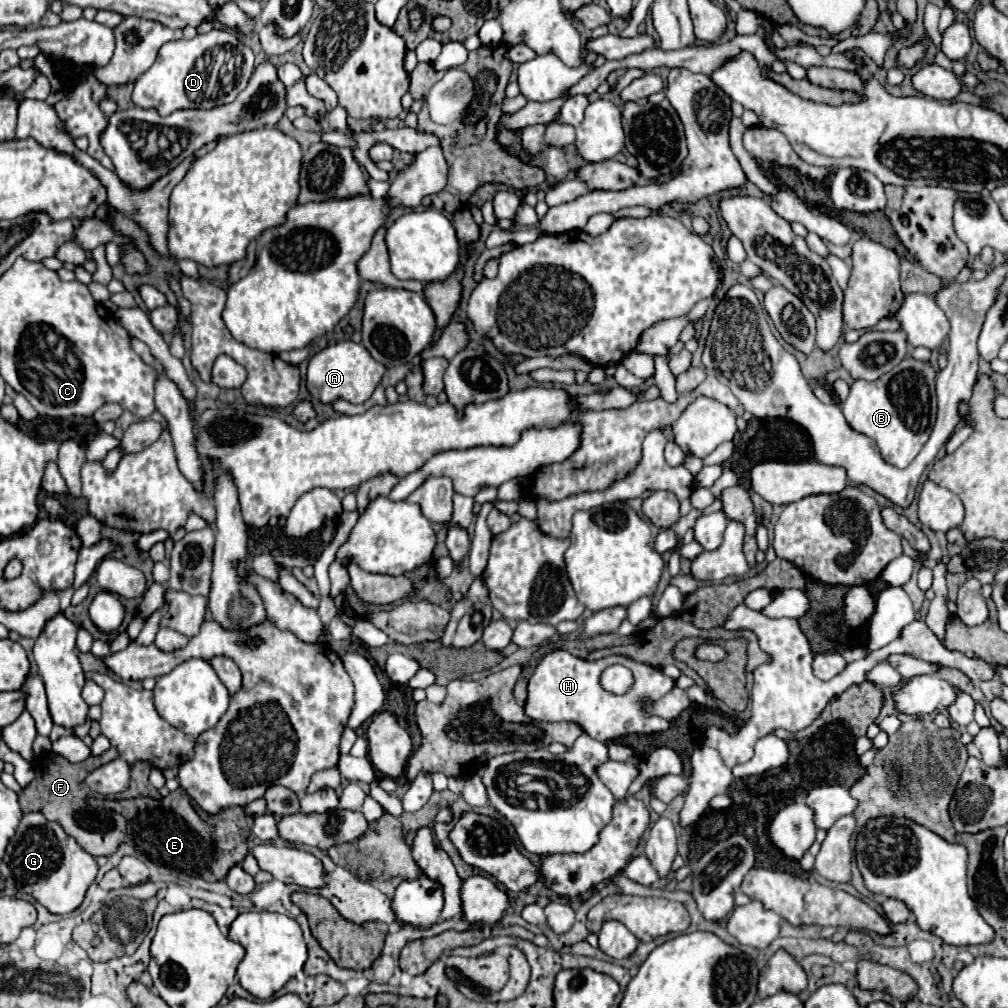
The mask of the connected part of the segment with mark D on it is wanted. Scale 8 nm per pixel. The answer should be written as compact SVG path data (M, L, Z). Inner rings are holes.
M212 29L194 39L168 41L160 47L154 65L138 77L132 91L132 101L142 107L154 107L160 115L170 115L178 109L212 109L224 101L236 99L246 87L254 69L254 53L228 29Z

